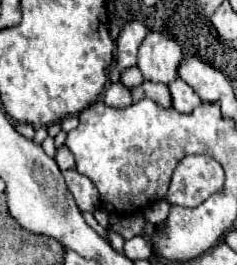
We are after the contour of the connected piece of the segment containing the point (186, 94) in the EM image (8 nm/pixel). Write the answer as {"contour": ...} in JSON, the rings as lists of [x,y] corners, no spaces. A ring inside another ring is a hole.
{"contour":[[[181,78],[173,80],[169,84],[169,90],[171,90],[171,100],[173,100],[173,108],[175,110],[189,112],[189,110],[193,110],[195,106],[201,104],[201,98],[197,98],[195,90],[187,82],[183,82]]]}

